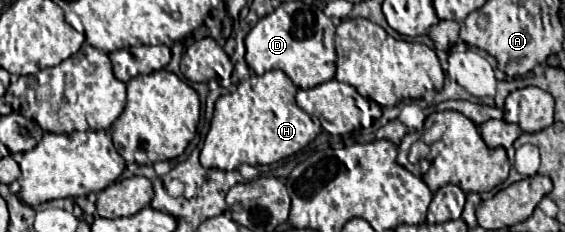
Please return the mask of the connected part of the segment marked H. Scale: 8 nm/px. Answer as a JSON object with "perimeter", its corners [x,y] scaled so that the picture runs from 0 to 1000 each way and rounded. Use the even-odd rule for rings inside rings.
{"perimeter":[[[485,297],[485,306],[474,306],[460,332],[451,319],[442,323],[442,341],[419,366],[414,401],[389,418],[382,435],[372,565],[368,565],[361,634],[354,651],[358,720],[389,728],[389,737],[414,737],[432,703],[439,703],[439,711],[481,711],[481,703],[492,703],[520,668],[520,659],[527,659],[535,634],[542,634],[552,599],[558,599],[570,569],[570,547],[566,522],[554,522],[542,478],[535,478],[524,453],[524,427],[520,427],[524,392],[527,392],[524,366],[503,315],[496,297]]]}

